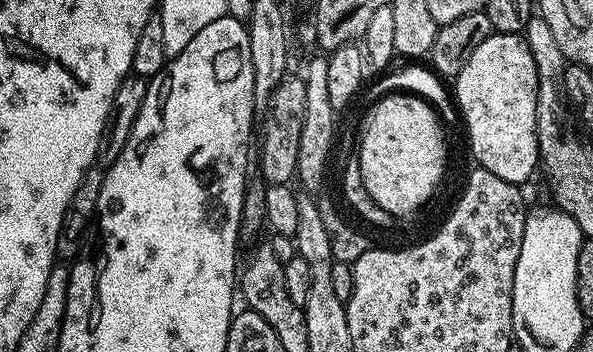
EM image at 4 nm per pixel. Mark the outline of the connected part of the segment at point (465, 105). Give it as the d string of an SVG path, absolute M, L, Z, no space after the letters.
M494 32L480 44L473 56L469 56L469 64L461 68L459 77L453 82L453 98L457 110L463 113L463 122L467 125L467 138L471 141L471 154L482 169L493 172L493 176L501 176L501 180L523 184L541 162L538 140L538 94L539 69L533 60L533 52L529 48L526 37L517 34L496 34Z

